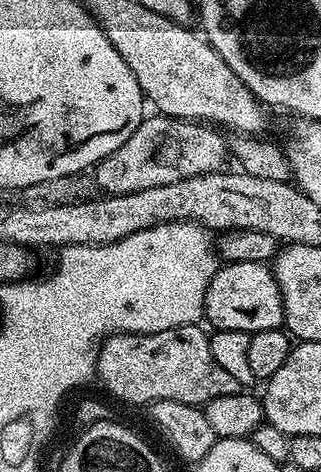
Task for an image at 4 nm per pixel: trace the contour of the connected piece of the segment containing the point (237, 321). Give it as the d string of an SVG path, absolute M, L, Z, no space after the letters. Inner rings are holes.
M243 261L242 263L225 263L218 266L215 277L209 282L205 298L204 318L209 319L210 328L239 329L240 331L262 331L275 329L285 322L283 297L279 285L273 276L273 268L269 263Z

